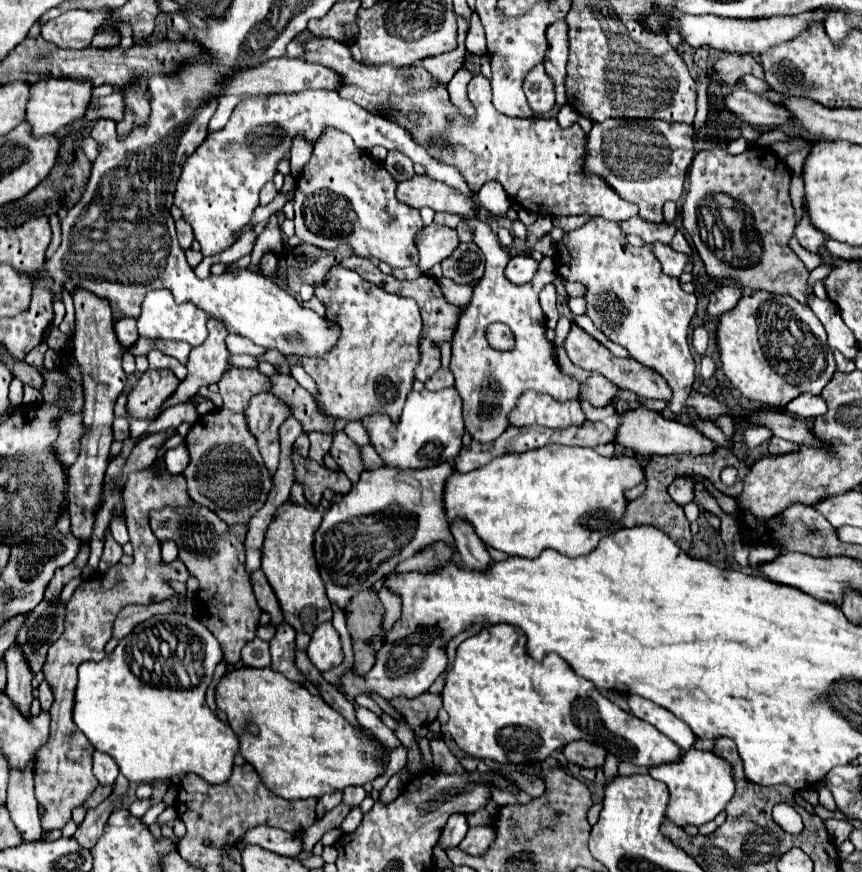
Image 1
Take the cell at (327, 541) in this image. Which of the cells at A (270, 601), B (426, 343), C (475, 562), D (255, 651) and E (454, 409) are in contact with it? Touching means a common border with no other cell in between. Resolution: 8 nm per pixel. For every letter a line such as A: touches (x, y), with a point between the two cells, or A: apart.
A: apart
B: apart
C: touches (451, 534)
D: apart
E: touches (419, 468)

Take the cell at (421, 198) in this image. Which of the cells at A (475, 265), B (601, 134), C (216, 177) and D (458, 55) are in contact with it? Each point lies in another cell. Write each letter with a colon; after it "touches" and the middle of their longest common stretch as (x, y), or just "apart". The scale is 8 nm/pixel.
A: apart
B: apart
C: touches (449, 185)
D: apart

